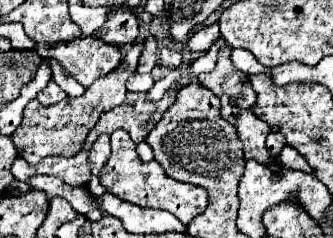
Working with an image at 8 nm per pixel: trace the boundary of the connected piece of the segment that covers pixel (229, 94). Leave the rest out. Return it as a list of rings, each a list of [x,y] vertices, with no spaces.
[[[225,46],[219,52],[219,60],[213,72],[199,74],[199,84],[207,86],[221,100],[221,116],[235,126],[239,110],[253,108],[257,94],[249,82],[249,76],[235,70],[231,58],[231,48]]]

